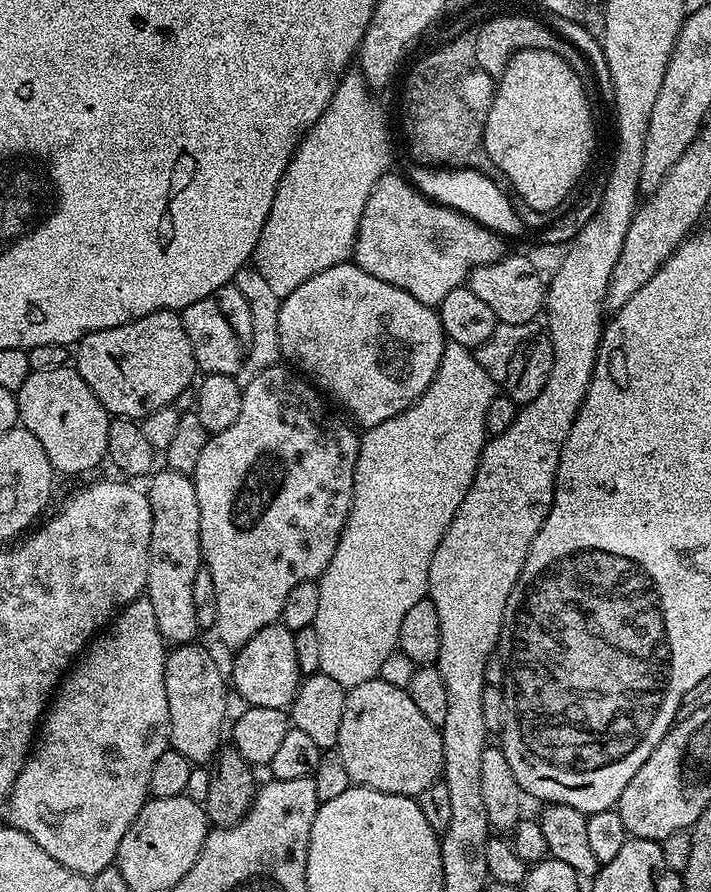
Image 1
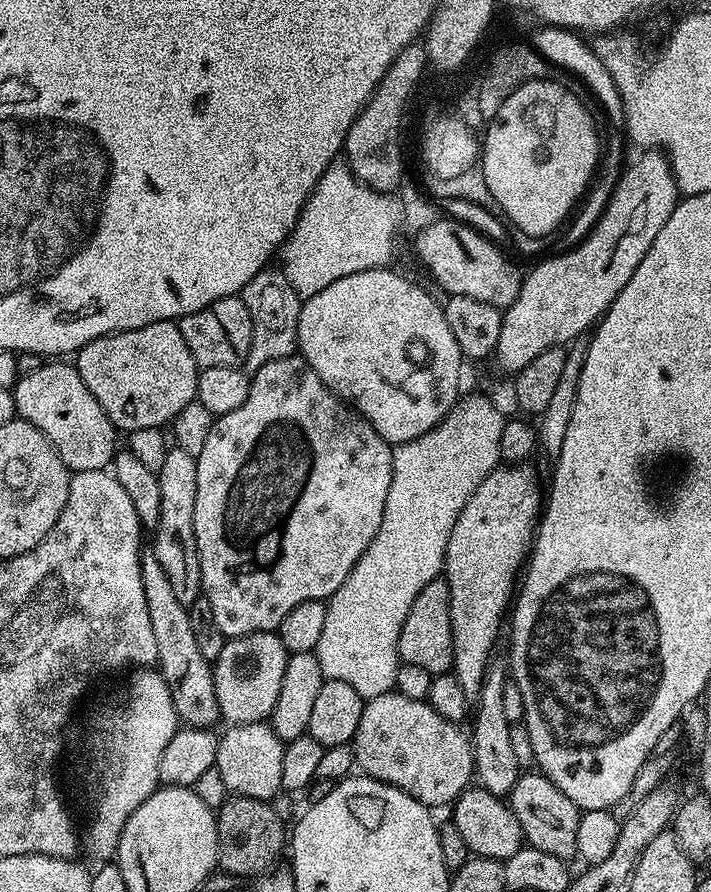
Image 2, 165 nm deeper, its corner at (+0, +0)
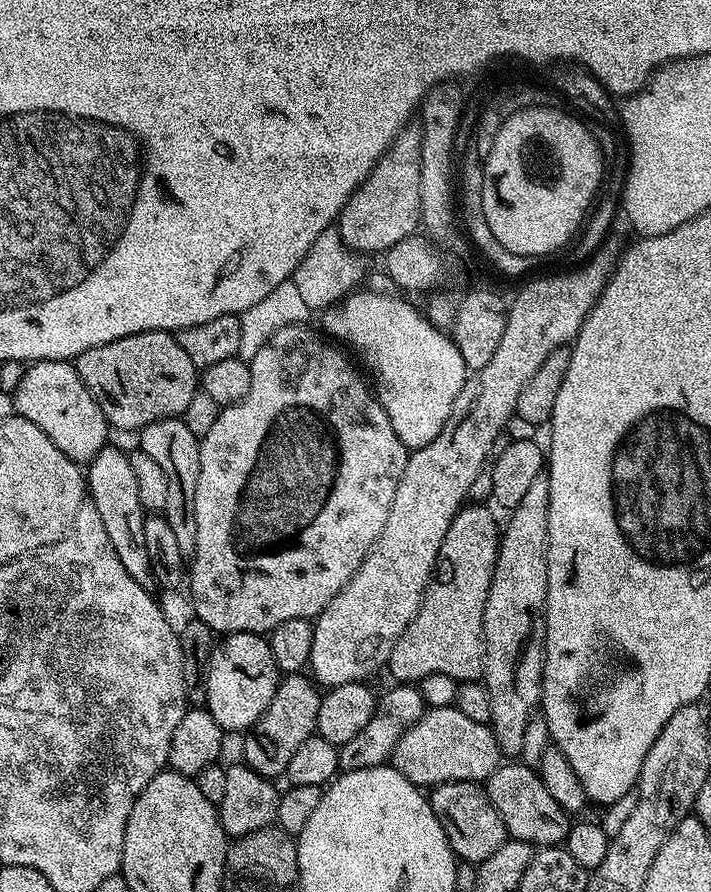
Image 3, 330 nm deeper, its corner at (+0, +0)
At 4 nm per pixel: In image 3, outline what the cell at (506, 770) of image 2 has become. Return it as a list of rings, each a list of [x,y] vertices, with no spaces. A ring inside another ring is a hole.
[[[542,474],[538,478],[534,478],[534,483],[530,485],[526,495],[518,501],[518,506],[511,508],[507,516],[508,525],[506,523],[503,525],[500,534],[500,549],[496,555],[496,565],[484,611],[484,675],[482,683],[484,689],[490,694],[490,714],[492,715],[490,727],[496,739],[500,741],[501,753],[505,757],[516,758],[519,757],[522,750],[522,734],[526,734],[526,722],[530,722],[532,715],[540,708],[540,691],[542,690],[542,674],[544,673],[544,603],[548,589],[548,527],[550,526],[550,482],[547,475]]]

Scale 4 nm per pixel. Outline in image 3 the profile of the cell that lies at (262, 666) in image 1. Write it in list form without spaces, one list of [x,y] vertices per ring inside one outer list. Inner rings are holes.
[[[229,632],[221,640],[224,641],[221,644],[219,641],[213,647],[208,663],[206,707],[214,722],[218,722],[225,733],[243,733],[251,729],[266,706],[270,706],[270,698],[274,698],[274,690],[280,685],[282,673],[276,667],[274,654],[263,635],[255,632]]]

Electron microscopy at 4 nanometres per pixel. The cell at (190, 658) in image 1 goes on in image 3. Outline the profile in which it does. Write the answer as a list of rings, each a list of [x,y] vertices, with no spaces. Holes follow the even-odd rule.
[[[109,446],[98,450],[95,458],[86,465],[86,496],[94,510],[98,510],[102,527],[110,538],[110,546],[114,546],[114,554],[118,554],[122,566],[126,566],[126,574],[130,574],[138,586],[155,589],[157,582],[152,577],[152,559],[146,550],[146,510],[142,506],[142,498],[138,498],[138,481],[134,479],[127,452]]]

